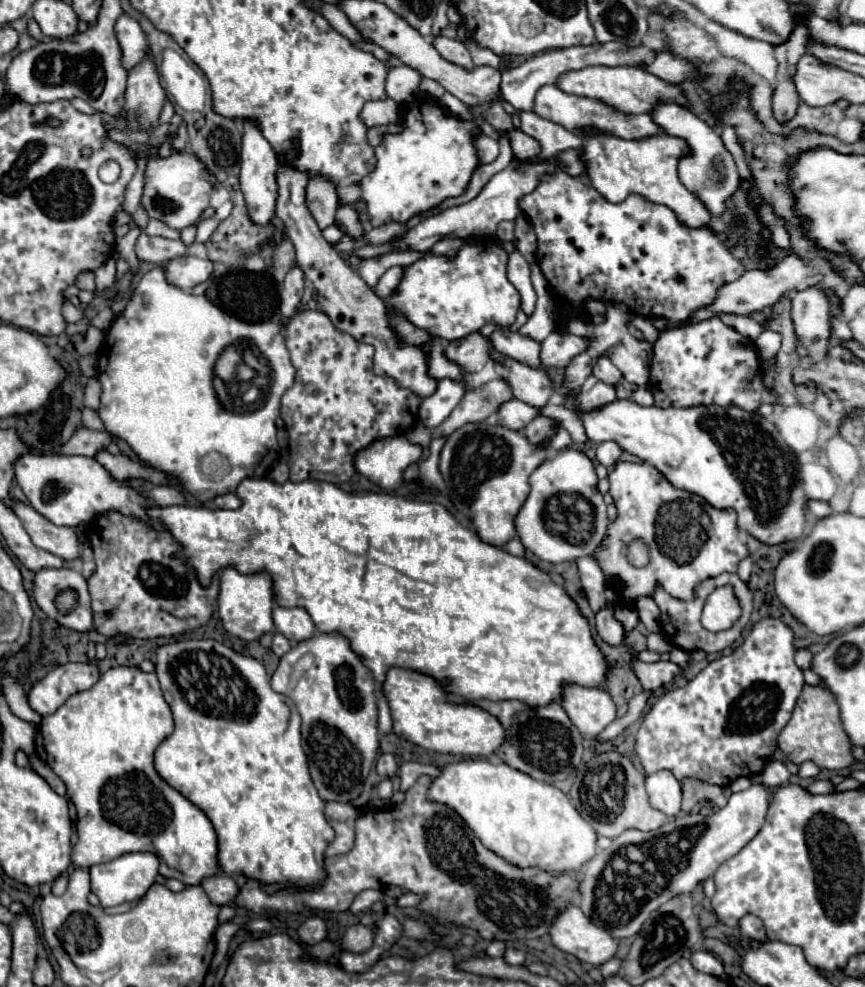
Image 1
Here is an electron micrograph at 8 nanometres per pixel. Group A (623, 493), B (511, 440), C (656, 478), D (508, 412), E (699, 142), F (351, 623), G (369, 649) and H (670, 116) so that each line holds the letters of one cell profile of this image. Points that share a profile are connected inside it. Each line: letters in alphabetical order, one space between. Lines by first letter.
A C
B
D
E H
F G

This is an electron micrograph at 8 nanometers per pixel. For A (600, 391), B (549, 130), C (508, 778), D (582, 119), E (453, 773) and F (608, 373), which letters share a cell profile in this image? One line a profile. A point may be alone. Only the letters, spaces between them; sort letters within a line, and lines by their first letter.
A
B
C E
D
F

